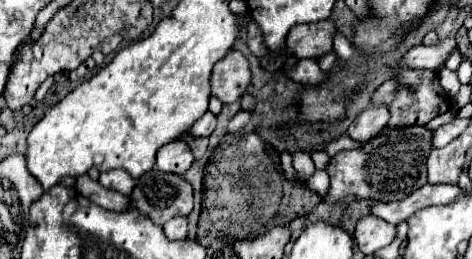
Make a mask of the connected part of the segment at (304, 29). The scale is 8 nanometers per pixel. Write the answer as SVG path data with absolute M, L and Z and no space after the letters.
M331 19L295 25L287 35L287 53L299 59L319 59L333 49L337 25Z

